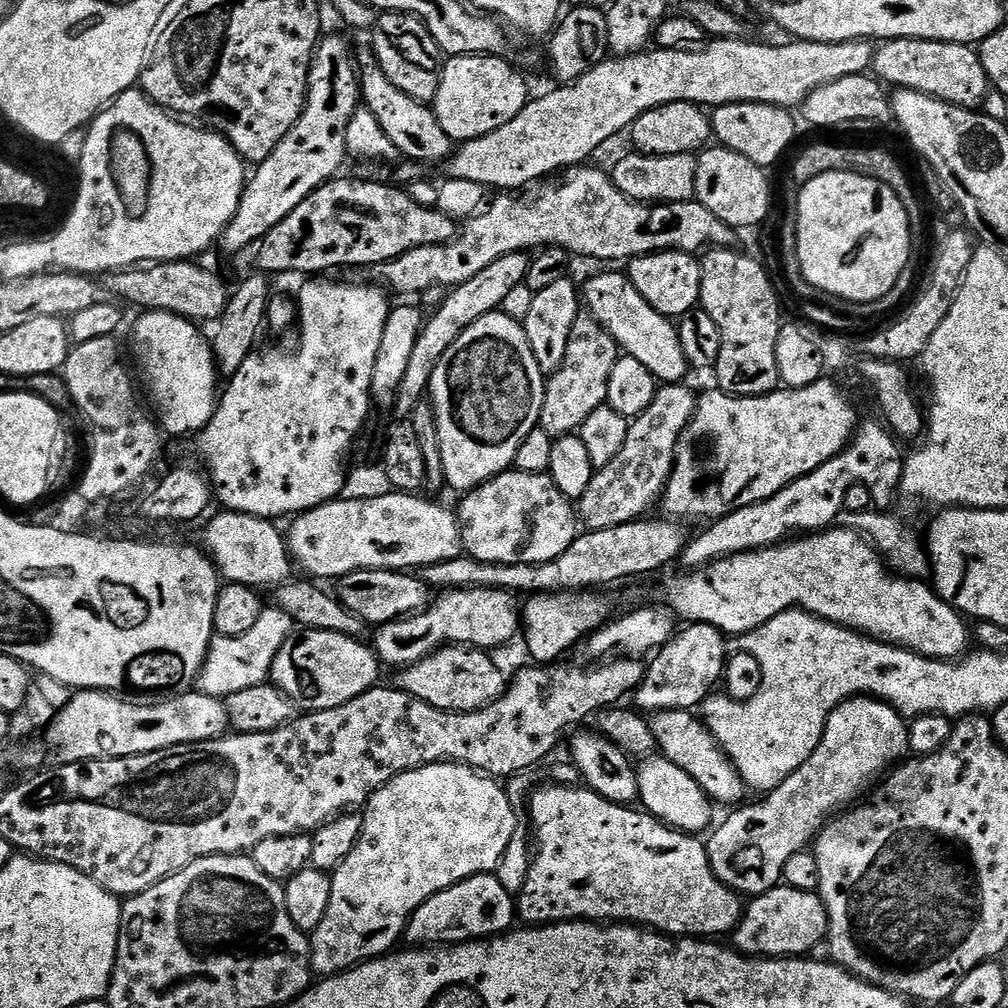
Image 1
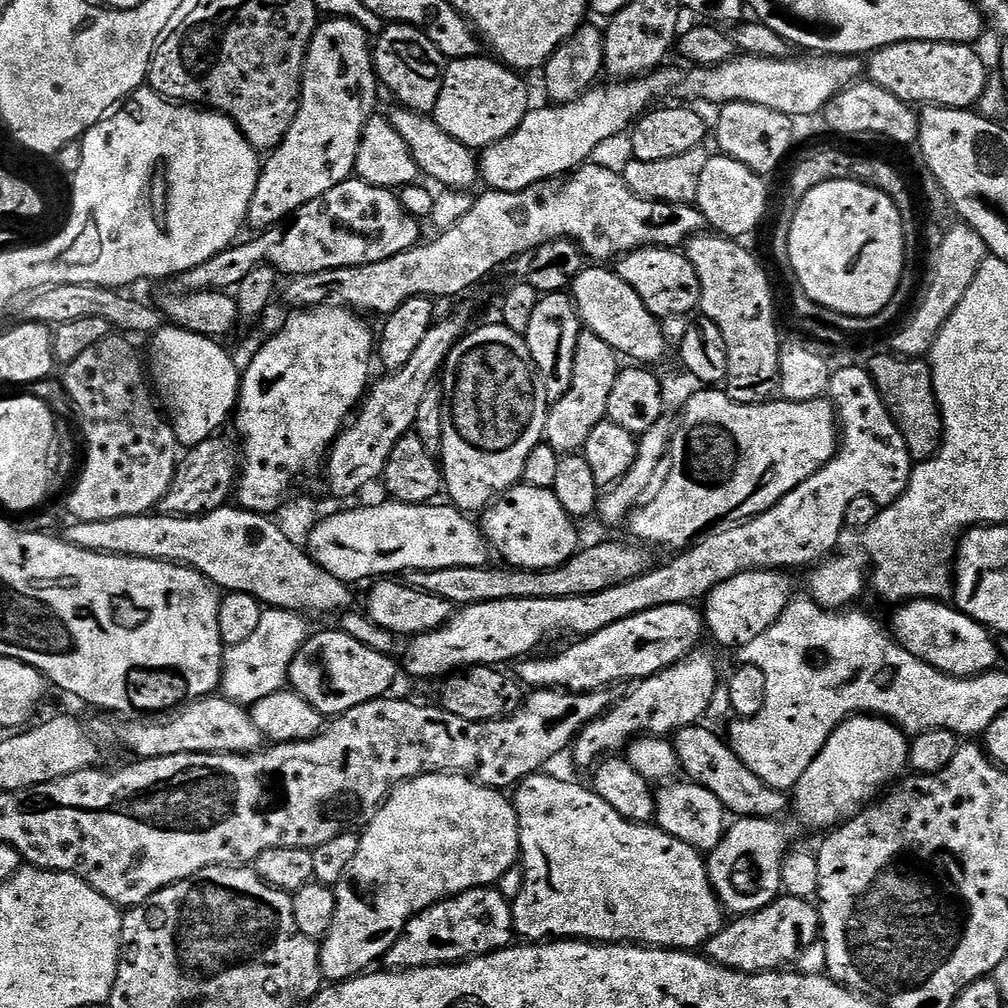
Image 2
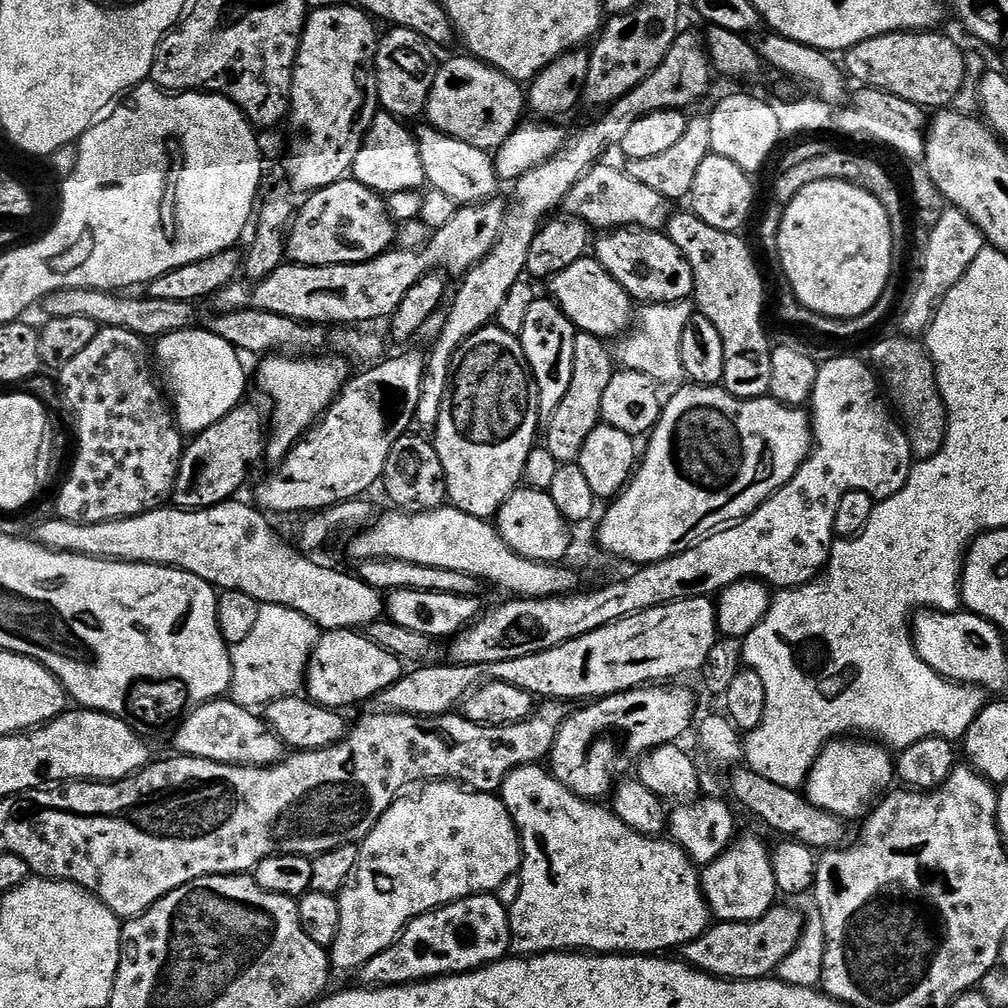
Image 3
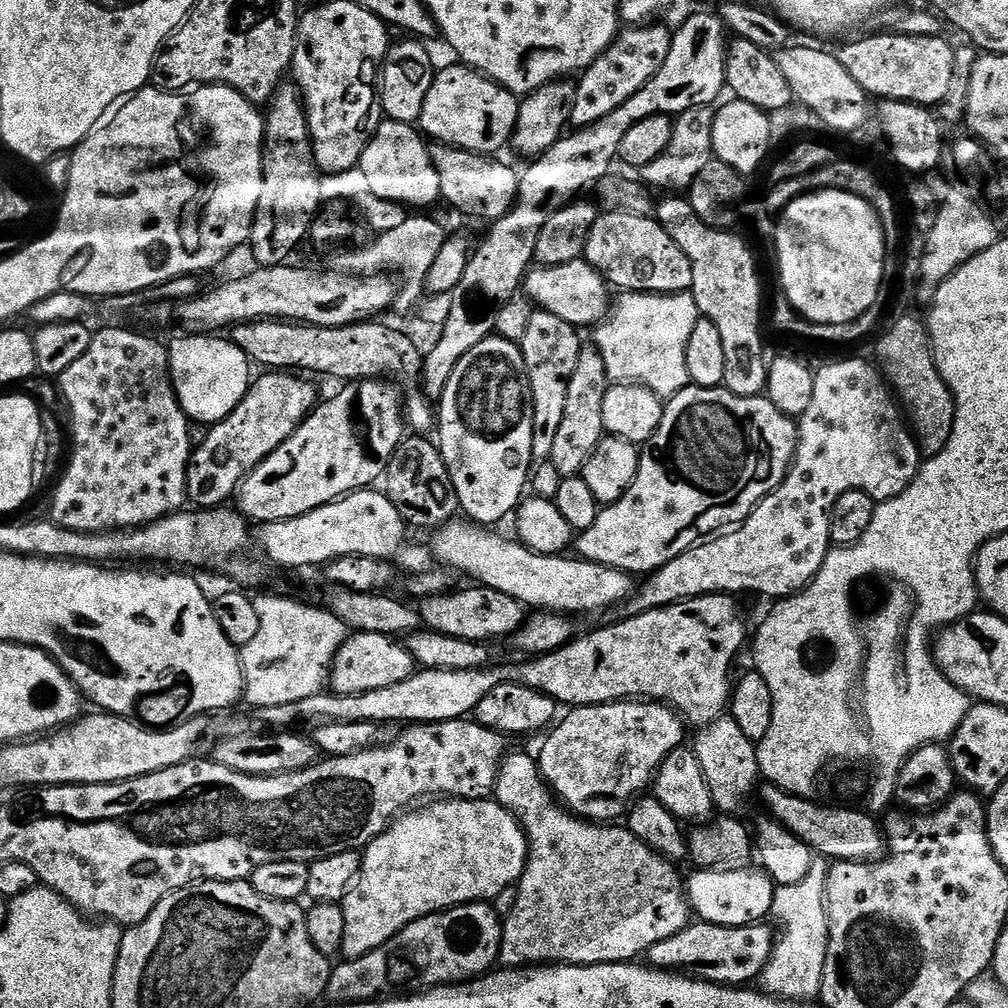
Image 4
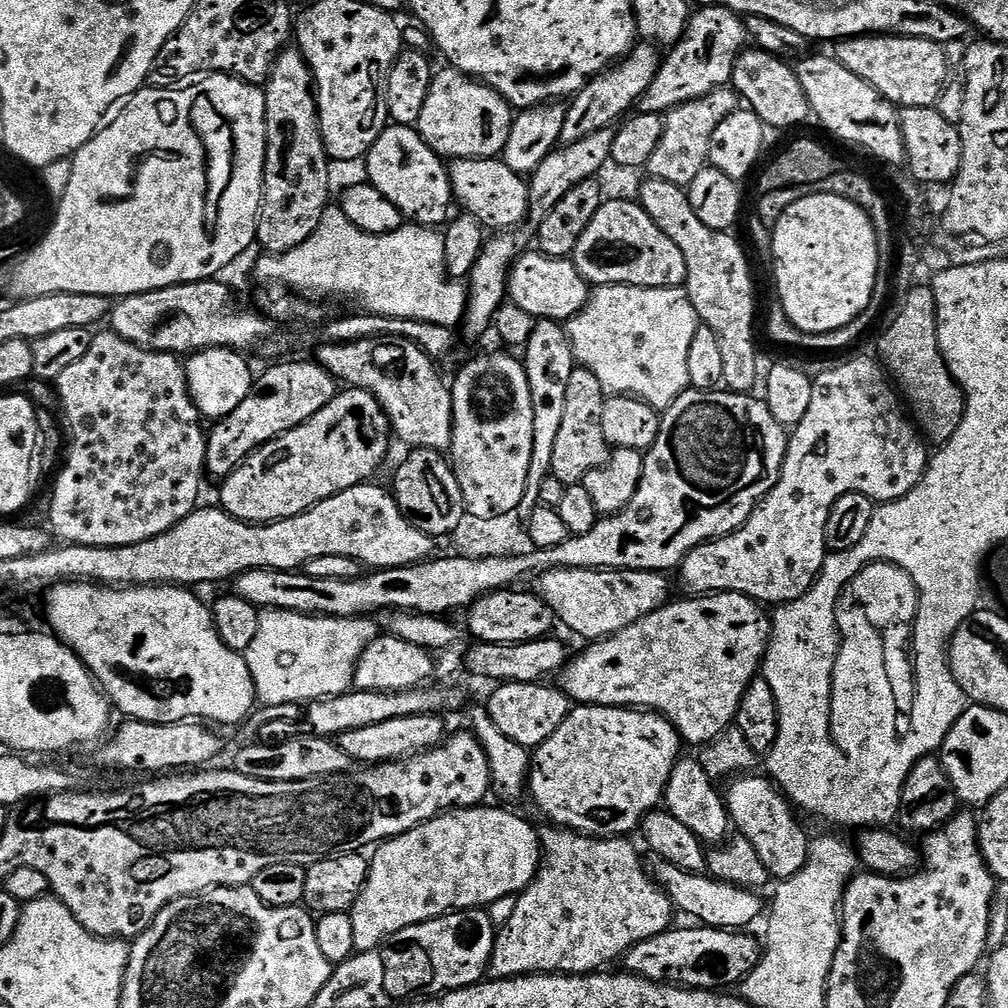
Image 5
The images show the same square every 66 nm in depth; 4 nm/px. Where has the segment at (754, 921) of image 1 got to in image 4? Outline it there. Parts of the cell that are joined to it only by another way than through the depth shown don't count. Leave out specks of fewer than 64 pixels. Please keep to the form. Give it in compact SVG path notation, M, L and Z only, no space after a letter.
M692 922L674 938L658 942L658 946L654 946L646 954L646 960L653 968L662 968L665 972L677 971L711 984L748 986L759 981L776 946L777 933L771 927L768 929L768 926L767 923L761 922L731 928Z

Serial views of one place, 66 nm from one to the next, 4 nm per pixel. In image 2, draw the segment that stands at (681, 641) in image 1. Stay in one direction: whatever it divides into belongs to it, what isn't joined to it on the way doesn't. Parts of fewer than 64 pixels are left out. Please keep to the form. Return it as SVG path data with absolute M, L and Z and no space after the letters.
M693 650L676 664L672 664L660 672L655 672L652 676L645 676L633 687L636 689L629 696L624 696L621 700L619 697L607 712L585 724L576 737L574 747L570 752L570 756L576 759L577 766L591 769L597 758L603 758L623 749L630 738L635 738L641 734L667 737L675 729L695 725L699 721L696 719L711 706L712 699L716 696L716 664L712 661L710 653L700 651Z

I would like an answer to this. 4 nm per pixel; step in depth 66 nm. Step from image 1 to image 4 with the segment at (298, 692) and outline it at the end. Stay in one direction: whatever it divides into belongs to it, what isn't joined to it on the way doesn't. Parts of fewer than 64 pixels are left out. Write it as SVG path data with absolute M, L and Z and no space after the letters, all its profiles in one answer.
M356 632L349 635L332 659L330 688L339 696L366 694L370 690L382 690L382 686L394 686L394 682L406 682L417 668L415 658L399 639L373 632Z

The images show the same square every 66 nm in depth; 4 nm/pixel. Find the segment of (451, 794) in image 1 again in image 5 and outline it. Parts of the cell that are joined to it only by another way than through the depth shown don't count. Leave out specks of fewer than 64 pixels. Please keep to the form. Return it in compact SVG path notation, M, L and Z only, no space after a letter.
M488 807L458 808L443 812L441 816L435 816L433 820L410 829L406 834L383 841L371 853L368 877L350 913L354 922L356 952L374 950L394 933L451 911L487 909L498 902L498 898L516 896L530 886L542 859L540 832L532 829L522 817L504 808Z

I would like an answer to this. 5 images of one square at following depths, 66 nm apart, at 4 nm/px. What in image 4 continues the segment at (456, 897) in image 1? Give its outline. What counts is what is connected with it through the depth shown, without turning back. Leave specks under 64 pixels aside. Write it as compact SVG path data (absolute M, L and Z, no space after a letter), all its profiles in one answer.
M488 902L459 904L457 908L447 908L444 912L435 912L406 926L385 944L370 950L370 954L359 956L357 960L345 959L344 964L337 963L333 967L331 978L328 979L327 999L332 999L336 1004L364 1006L370 1000L392 998L397 994L415 994L429 988L440 988L443 984L458 984L474 980L497 967L503 929L500 913Z

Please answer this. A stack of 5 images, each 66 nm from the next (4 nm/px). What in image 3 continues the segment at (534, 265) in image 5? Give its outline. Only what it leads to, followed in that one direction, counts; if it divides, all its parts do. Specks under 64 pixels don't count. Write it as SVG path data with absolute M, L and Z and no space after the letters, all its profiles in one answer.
M585 258L574 262L574 266L566 266L566 270L552 277L550 287L551 299L560 305L566 318L572 320L579 331L589 332L601 338L620 338L633 327L632 297L595 258Z

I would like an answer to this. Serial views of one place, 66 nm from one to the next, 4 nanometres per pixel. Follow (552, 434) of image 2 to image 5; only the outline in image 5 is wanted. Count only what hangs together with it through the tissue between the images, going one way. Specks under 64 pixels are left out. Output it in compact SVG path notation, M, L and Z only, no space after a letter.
M576 366L567 383L566 402L563 407L562 426L554 443L554 456L551 476L563 484L583 484L590 470L598 470L609 458L613 449L602 434L602 410L606 393L602 382L590 370Z

